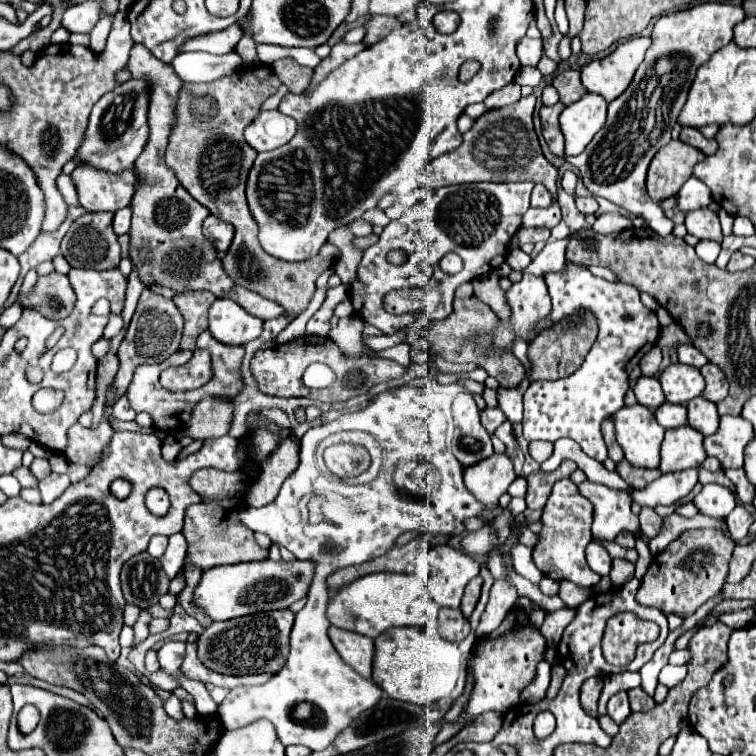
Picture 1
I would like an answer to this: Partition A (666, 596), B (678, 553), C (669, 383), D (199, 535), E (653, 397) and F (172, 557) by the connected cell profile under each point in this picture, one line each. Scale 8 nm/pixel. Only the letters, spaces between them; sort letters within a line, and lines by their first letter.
A B
C
D
E
F

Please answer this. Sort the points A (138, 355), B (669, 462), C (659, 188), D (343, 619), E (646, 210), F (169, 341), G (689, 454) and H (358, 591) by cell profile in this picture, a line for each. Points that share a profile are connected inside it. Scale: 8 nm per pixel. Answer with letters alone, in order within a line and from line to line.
A F
B G
C
D H
E

